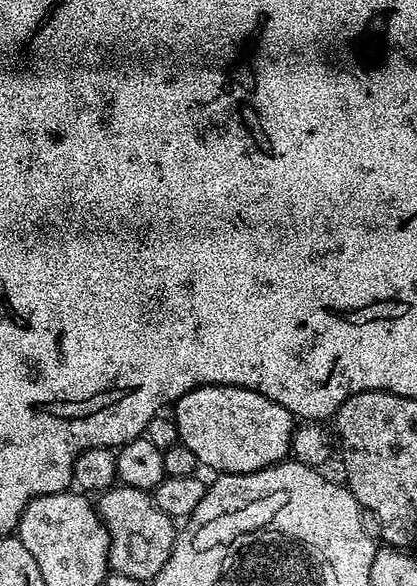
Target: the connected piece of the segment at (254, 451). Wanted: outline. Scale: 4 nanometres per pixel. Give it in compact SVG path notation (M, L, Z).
M197 386L175 403L175 417L180 445L195 452L202 467L210 466L221 474L250 474L275 466L290 457L295 431L295 418L275 400L242 386Z

